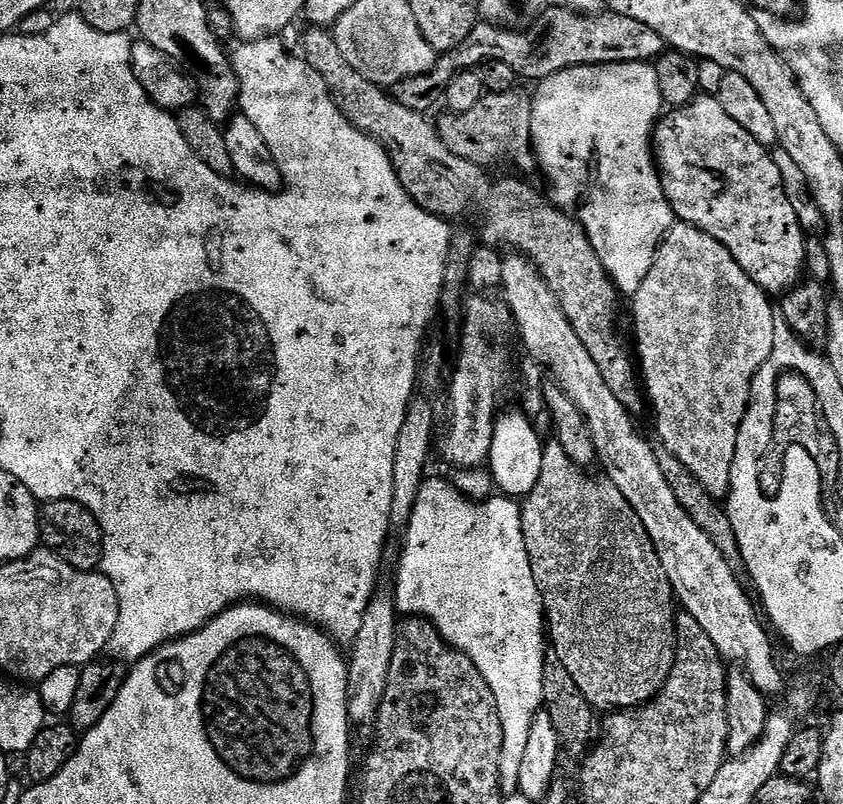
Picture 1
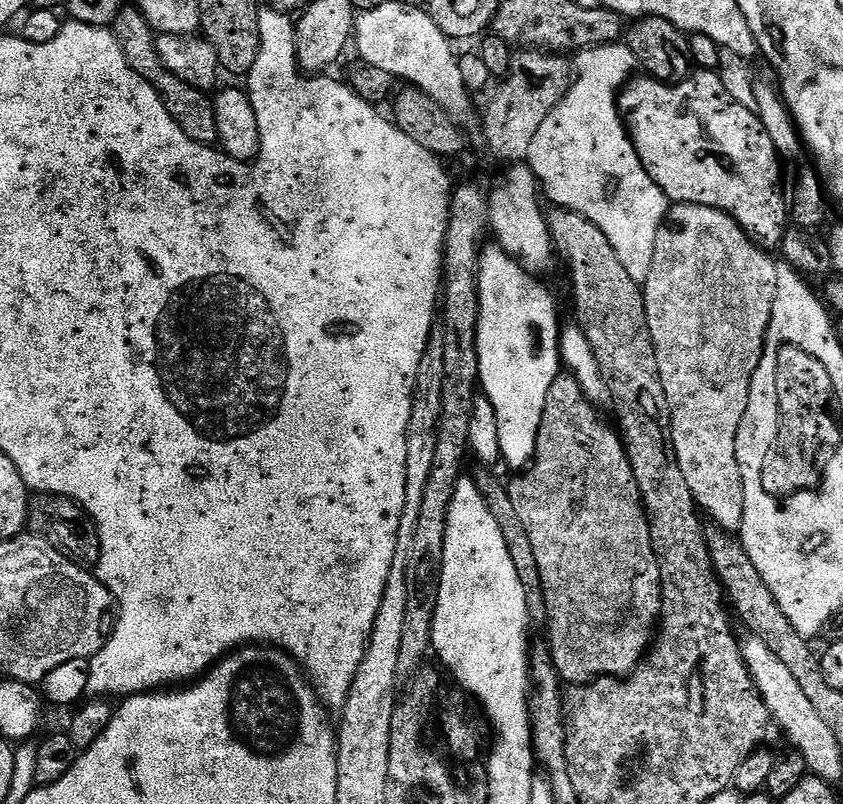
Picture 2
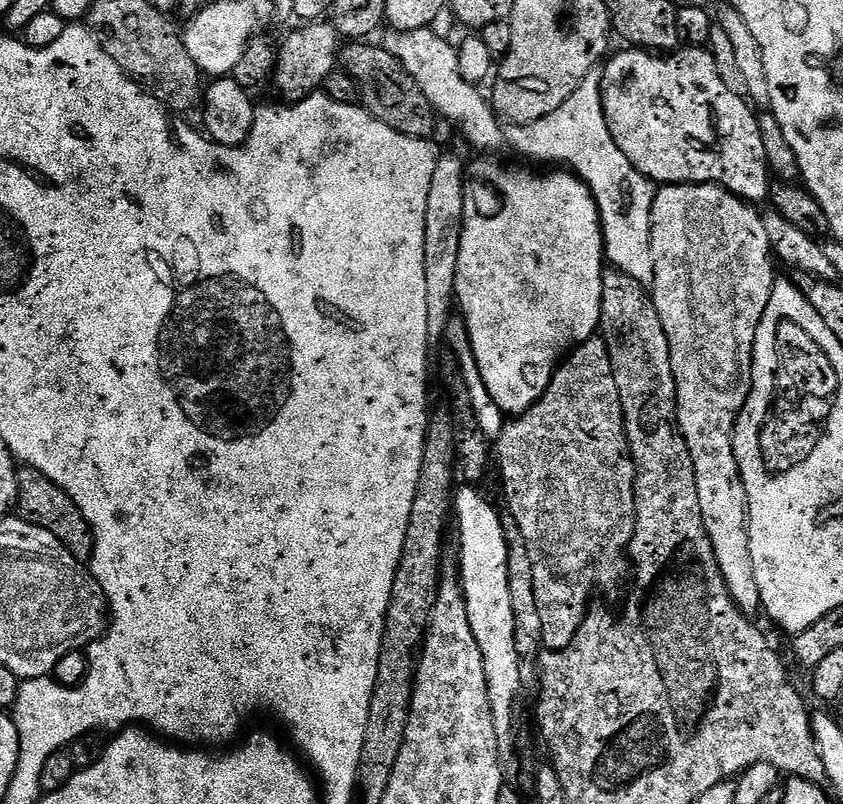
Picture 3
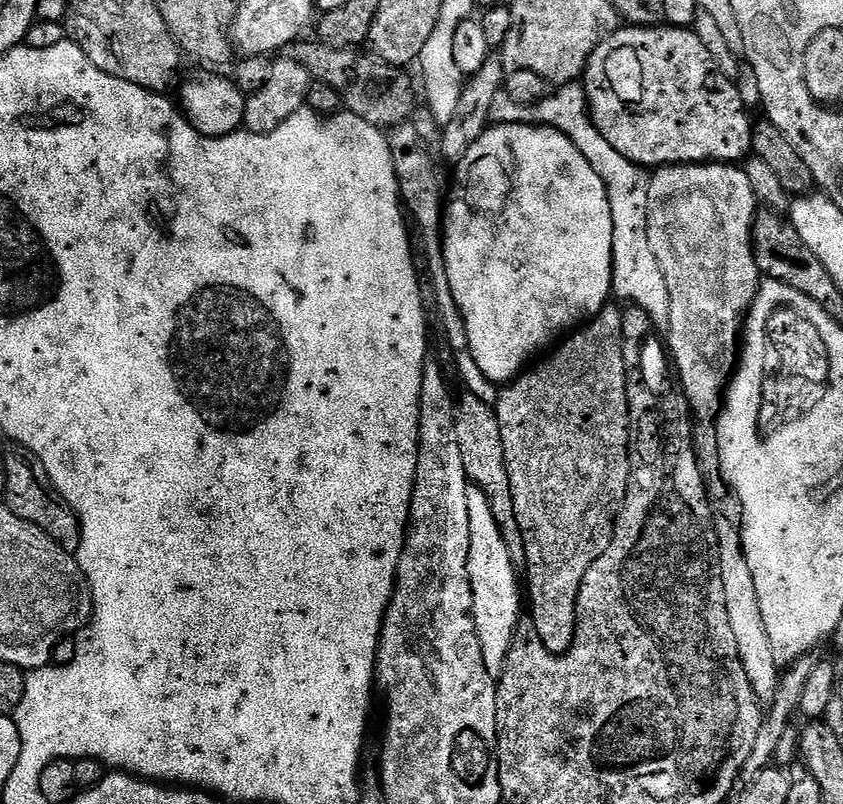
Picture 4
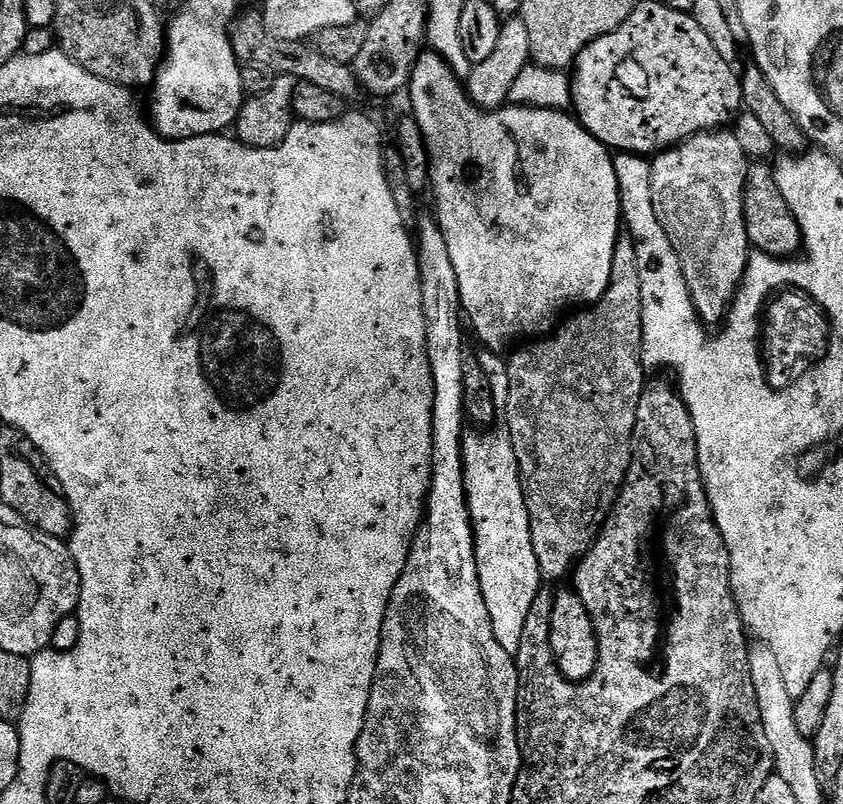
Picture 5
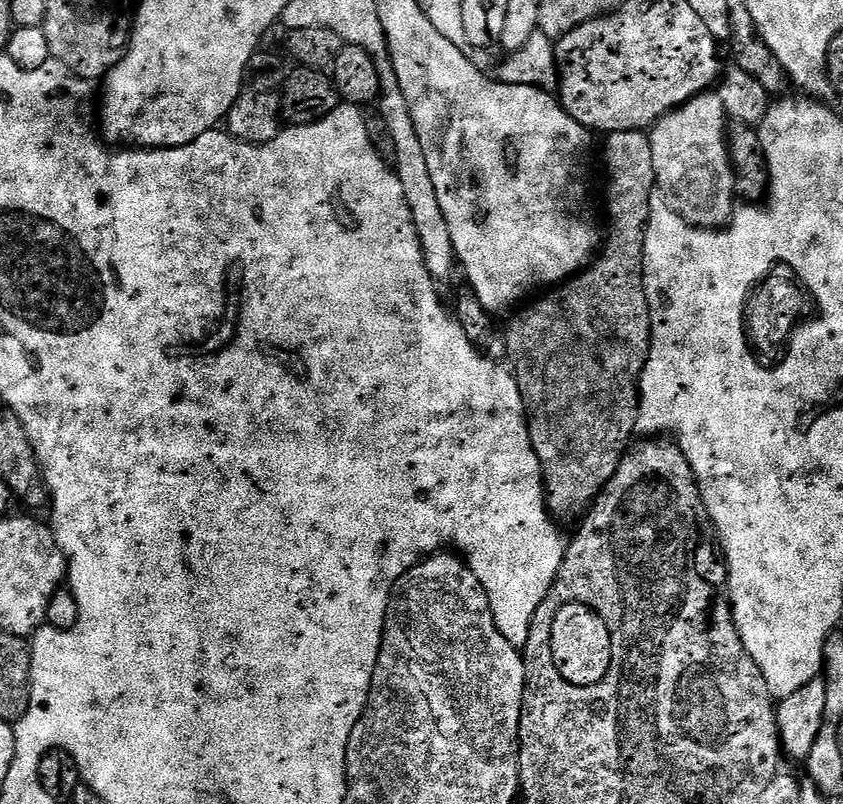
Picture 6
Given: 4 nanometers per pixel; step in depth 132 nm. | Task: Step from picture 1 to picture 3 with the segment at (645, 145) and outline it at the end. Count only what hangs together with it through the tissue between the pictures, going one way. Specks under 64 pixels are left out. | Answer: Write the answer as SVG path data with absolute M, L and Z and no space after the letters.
M593 70L582 78L582 86L546 118L529 124L508 124L504 138L536 166L559 166L583 180L592 191L604 231L604 255L615 271L634 278L634 282L651 286L654 282L654 258L650 246L650 214L654 185L618 150L606 126L600 97L600 72Z

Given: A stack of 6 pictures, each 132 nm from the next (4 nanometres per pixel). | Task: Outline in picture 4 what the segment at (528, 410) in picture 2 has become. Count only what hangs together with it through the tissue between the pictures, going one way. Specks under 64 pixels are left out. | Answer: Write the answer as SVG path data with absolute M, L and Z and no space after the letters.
M547 124L490 126L480 135L478 142L474 142L474 146L466 150L463 158L455 161L454 168L456 168L456 181L452 184L452 193L450 191L447 193L446 207L443 209L443 252L446 274L449 278L450 290L453 291L454 302L457 303L457 308L465 322L466 336L469 338L469 348L474 362L493 384L503 386L525 371L529 363L527 360L531 356L539 357L545 350L551 349L561 337L591 320L609 303L608 296L613 295L614 214L610 214L610 198L598 170L590 166L586 154L582 154L582 150L574 146L569 136L562 134L556 128L548 127Z

